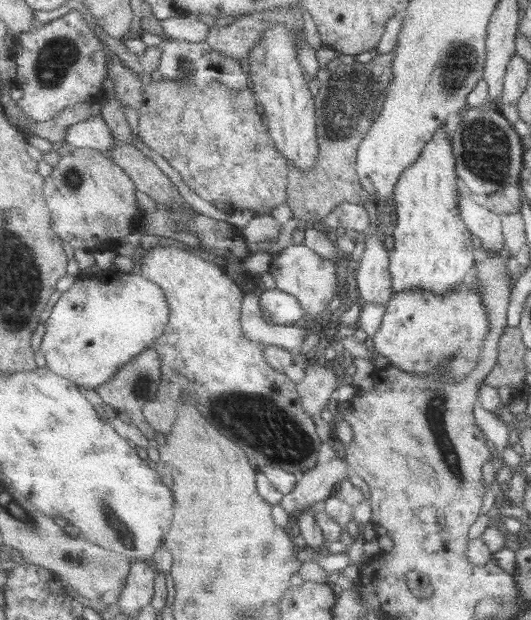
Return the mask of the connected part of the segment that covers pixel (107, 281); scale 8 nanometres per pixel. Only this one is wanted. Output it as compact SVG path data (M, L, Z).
M113 268L100 270L96 273L91 272L89 274L79 275L71 288L67 292L62 293L58 303L54 306L54 311L45 324L47 331L42 342L41 352L45 355L50 370L53 370L53 372L58 373L60 376L66 377L68 380L74 381L80 388L84 387L85 389L96 391L103 384L111 383L115 379L115 376L132 362L131 360L139 357L147 350L154 349L155 344L167 331L167 326L171 321L171 314L172 306L170 305L167 292L154 280L141 275L139 270L133 273L126 273L125 271Z

